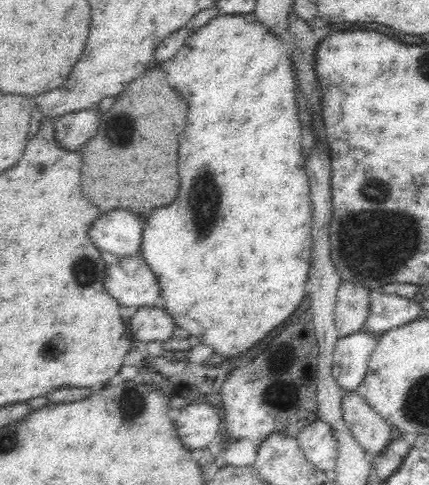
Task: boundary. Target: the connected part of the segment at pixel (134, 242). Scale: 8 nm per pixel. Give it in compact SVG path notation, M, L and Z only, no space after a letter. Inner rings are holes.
M115 208L101 214L89 226L87 234L100 251L115 254L117 258L139 256L143 223L137 214Z

